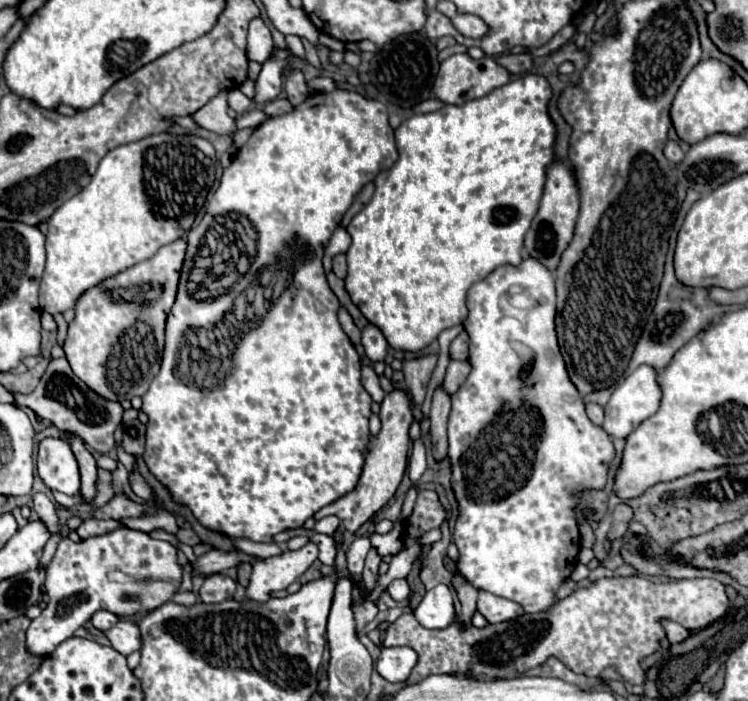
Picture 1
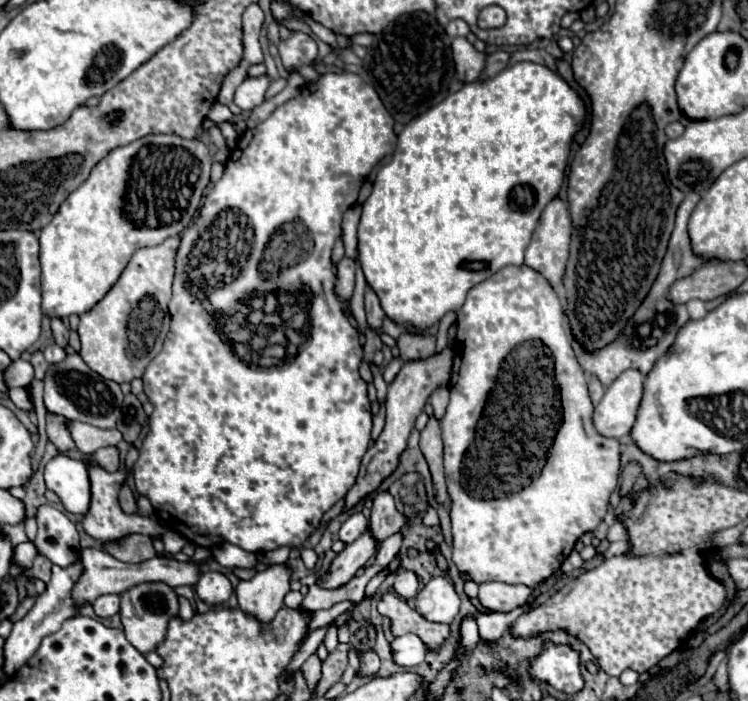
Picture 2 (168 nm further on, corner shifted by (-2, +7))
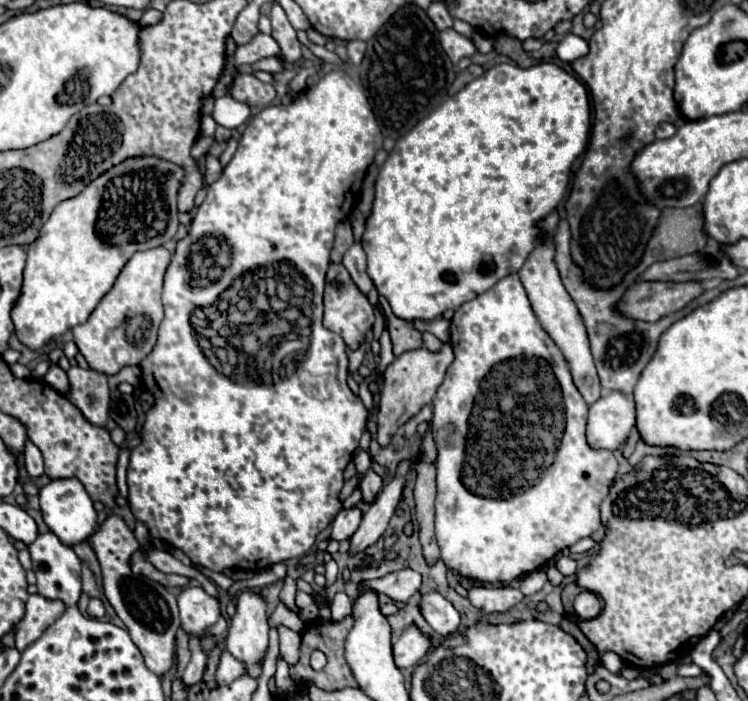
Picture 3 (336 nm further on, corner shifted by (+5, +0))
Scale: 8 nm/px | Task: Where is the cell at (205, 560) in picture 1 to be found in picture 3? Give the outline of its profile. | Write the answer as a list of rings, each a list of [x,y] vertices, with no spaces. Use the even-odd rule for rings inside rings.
[[[41,594],[29,596],[27,614],[15,632],[15,648],[23,652],[43,634],[43,630],[47,630],[47,626],[51,626],[63,614],[63,610],[65,606],[59,600],[47,600]]]

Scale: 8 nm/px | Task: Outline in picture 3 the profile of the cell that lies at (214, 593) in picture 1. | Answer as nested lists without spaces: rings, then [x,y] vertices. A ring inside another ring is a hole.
[[[187,586],[177,596],[177,606],[181,628],[189,636],[199,636],[201,640],[211,638],[209,628],[221,616],[219,602],[215,598],[211,598],[201,586]]]

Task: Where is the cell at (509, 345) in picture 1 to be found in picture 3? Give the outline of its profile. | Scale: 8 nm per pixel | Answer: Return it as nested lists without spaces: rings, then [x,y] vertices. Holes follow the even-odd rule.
[[[509,274],[485,294],[479,294],[477,298],[465,302],[455,310],[455,316],[451,320],[451,344],[455,348],[455,360],[449,366],[445,380],[433,398],[433,420],[431,420],[433,440],[439,452],[436,462],[435,538],[441,548],[441,560],[445,562],[447,568],[455,570],[457,574],[467,578],[477,578],[489,584],[513,582],[521,574],[537,570],[541,564],[551,560],[559,550],[573,546],[585,536],[591,536],[601,526],[599,506],[607,496],[609,486],[613,484],[613,478],[617,474],[617,460],[609,450],[589,448],[585,440],[587,404],[573,384],[567,362],[563,362],[563,354],[559,354],[555,342],[551,342],[551,338],[547,338],[547,332],[539,326],[539,320],[531,310],[527,292],[517,274]]]

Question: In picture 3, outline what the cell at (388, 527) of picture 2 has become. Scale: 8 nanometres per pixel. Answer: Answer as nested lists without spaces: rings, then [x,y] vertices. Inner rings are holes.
[[[369,468],[369,470],[363,474],[359,488],[361,488],[361,492],[363,492],[363,500],[365,500],[365,502],[373,502],[375,496],[379,494],[379,490],[383,488],[383,480],[381,480],[381,476],[379,476],[377,472],[373,472],[373,470]]]

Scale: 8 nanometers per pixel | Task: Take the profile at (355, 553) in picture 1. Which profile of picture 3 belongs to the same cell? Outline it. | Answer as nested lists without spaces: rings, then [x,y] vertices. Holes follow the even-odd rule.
[[[353,506],[353,508],[343,508],[343,510],[335,516],[335,520],[333,520],[331,538],[333,538],[333,540],[347,540],[347,538],[351,538],[351,536],[355,534],[355,530],[359,528],[361,518],[363,518],[363,514],[361,514],[361,510],[359,510],[357,506]]]

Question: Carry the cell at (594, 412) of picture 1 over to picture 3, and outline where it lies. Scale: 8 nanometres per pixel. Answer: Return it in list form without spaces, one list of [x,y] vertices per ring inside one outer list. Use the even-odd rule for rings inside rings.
[[[556,212],[549,214],[543,222],[539,222],[539,228],[543,232],[547,232],[547,240],[537,242],[535,250],[529,254],[527,262],[519,270],[519,278],[521,278],[521,282],[527,290],[533,312],[539,318],[543,330],[551,336],[551,340],[563,352],[577,390],[581,392],[581,396],[585,398],[587,404],[593,404],[601,398],[601,386],[599,386],[599,376],[597,376],[597,370],[595,370],[595,364],[593,364],[593,358],[591,358],[591,352],[589,352],[587,332],[585,332],[585,326],[583,326],[583,320],[579,316],[577,306],[573,304],[571,296],[567,294],[567,290],[565,290],[565,286],[559,278],[559,272],[555,270],[555,260],[553,260],[553,252],[555,252],[553,250],[553,234],[557,230],[558,222],[559,216]]]

